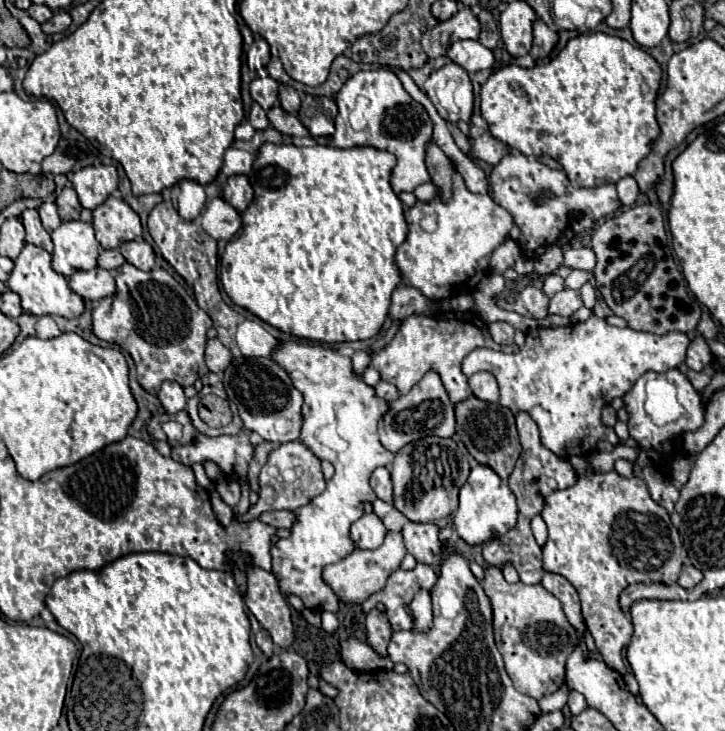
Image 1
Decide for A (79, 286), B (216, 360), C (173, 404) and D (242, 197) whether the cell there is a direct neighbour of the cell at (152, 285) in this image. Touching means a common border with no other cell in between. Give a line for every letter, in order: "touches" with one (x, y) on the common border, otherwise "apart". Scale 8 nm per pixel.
A: touches (115, 288)
B: touches (204, 356)
C: touches (169, 380)
D: apart

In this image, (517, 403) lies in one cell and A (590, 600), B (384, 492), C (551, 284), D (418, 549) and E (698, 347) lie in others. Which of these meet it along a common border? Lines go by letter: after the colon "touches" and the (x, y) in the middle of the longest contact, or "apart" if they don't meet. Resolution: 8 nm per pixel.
A: touches (577, 455)
B: apart
C: apart
D: apart
E: touches (686, 350)

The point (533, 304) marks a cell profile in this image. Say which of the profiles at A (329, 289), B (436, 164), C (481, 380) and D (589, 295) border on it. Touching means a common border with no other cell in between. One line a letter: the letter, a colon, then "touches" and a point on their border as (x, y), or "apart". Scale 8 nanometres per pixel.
A: apart
B: apart
C: apart
D: apart

